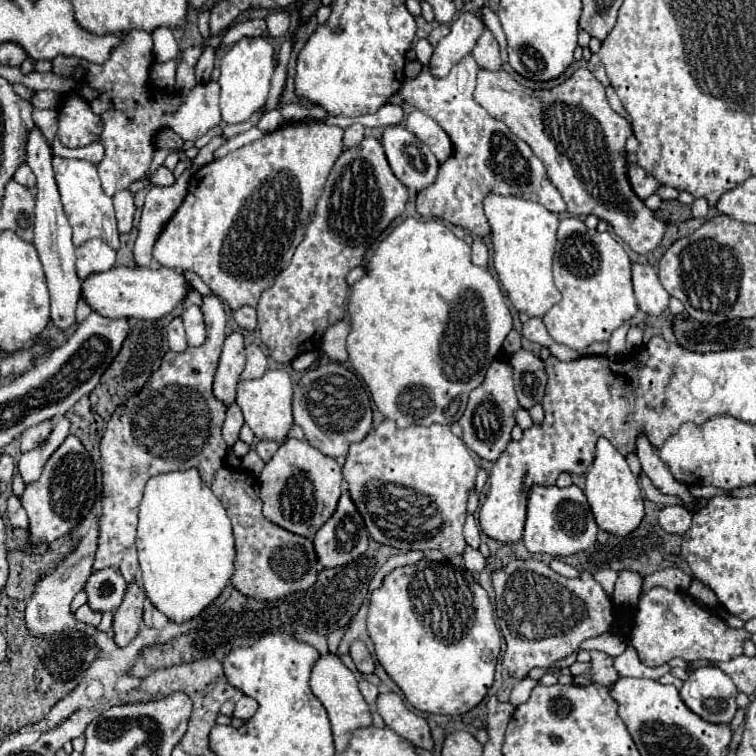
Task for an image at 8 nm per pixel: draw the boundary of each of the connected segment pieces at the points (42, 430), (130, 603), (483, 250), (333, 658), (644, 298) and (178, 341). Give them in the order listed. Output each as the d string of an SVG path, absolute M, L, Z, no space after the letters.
M50 420L28 428L28 430L20 436L20 440L22 440L22 452L28 452L28 450L38 448L38 446L50 436L50 432L52 432L52 422L50 422Z
M134 582L126 590L126 596L120 608L114 612L112 630L114 630L114 642L120 648L128 646L142 628L142 602L144 602L144 592Z
M478 238L472 244L472 262L476 266L486 266L488 264L488 246Z
M326 654L326 656L320 656L320 660L316 662L316 666L312 670L310 688L312 688L314 696L324 704L324 708L330 716L336 752L344 752L352 740L352 732L372 724L372 712L370 712L370 706L366 704L364 696L358 690L356 676L352 674L352 670L348 670L340 662L340 658L336 654Z
M634 264L632 266L632 282L634 282L634 294L638 300L638 308L642 312L660 316L668 308L670 294L660 284L652 266Z
M174 318L170 324L168 324L168 344L174 352L180 352L180 350L186 350L188 344L186 344L186 336L184 336L184 326L182 326L182 318Z

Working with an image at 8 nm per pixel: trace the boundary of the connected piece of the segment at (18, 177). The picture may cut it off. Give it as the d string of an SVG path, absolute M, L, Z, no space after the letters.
M24 164L24 166L20 166L20 168L16 170L14 180L16 180L18 184L26 186L26 188L34 188L34 186L36 186L36 176L34 176L34 172L32 172L26 164Z

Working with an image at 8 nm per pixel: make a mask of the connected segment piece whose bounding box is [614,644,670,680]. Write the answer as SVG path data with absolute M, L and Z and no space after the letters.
M628 644L626 650L614 660L614 668L618 670L620 676L638 676L638 678L654 678L654 680L658 680L660 676L664 676L670 670L668 664L654 666L654 668L642 664L638 658L638 652L634 650L632 644Z

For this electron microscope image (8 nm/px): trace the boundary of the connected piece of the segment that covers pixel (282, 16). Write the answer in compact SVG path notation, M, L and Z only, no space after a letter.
M270 12L266 16L266 24L268 24L268 32L272 38L280 38L288 32L290 28L290 18L286 12Z

